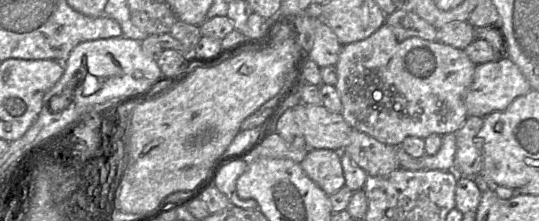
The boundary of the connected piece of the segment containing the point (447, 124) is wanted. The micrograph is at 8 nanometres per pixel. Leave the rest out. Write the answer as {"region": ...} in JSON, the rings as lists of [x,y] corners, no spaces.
{"region":[[[384,23],[368,38],[344,45],[335,67],[338,74],[338,81],[335,87],[342,101],[341,114],[343,118],[354,130],[366,133],[381,143],[400,147],[400,144],[406,137],[419,137],[425,139],[432,134],[443,136],[448,133],[456,133],[468,117],[464,98],[473,81],[476,65],[468,58],[464,50],[454,48],[439,41],[427,41],[419,37],[410,37],[399,42],[391,28]]]}

